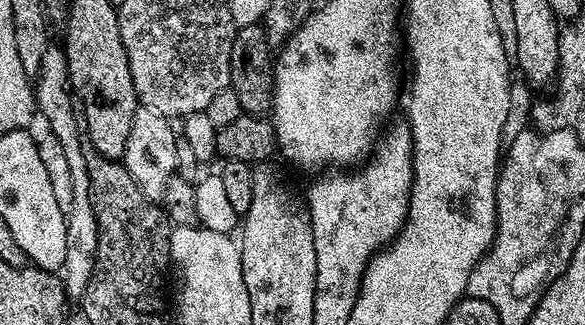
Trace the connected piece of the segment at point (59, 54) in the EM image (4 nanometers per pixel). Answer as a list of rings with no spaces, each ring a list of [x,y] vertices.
[[[52,43],[47,46],[45,56],[41,59],[39,72],[33,81],[33,96],[38,112],[51,124],[48,125],[49,131],[57,139],[57,143],[61,143],[69,163],[69,172],[73,182],[73,203],[65,215],[67,219],[65,263],[61,270],[61,280],[68,298],[82,299],[88,283],[91,282],[95,266],[95,252],[99,242],[99,220],[95,217],[95,202],[91,191],[91,176],[87,170],[85,141],[81,136],[81,121],[77,116],[76,102],[73,100],[71,76],[67,70],[67,55],[60,46],[58,49],[57,45]]]

